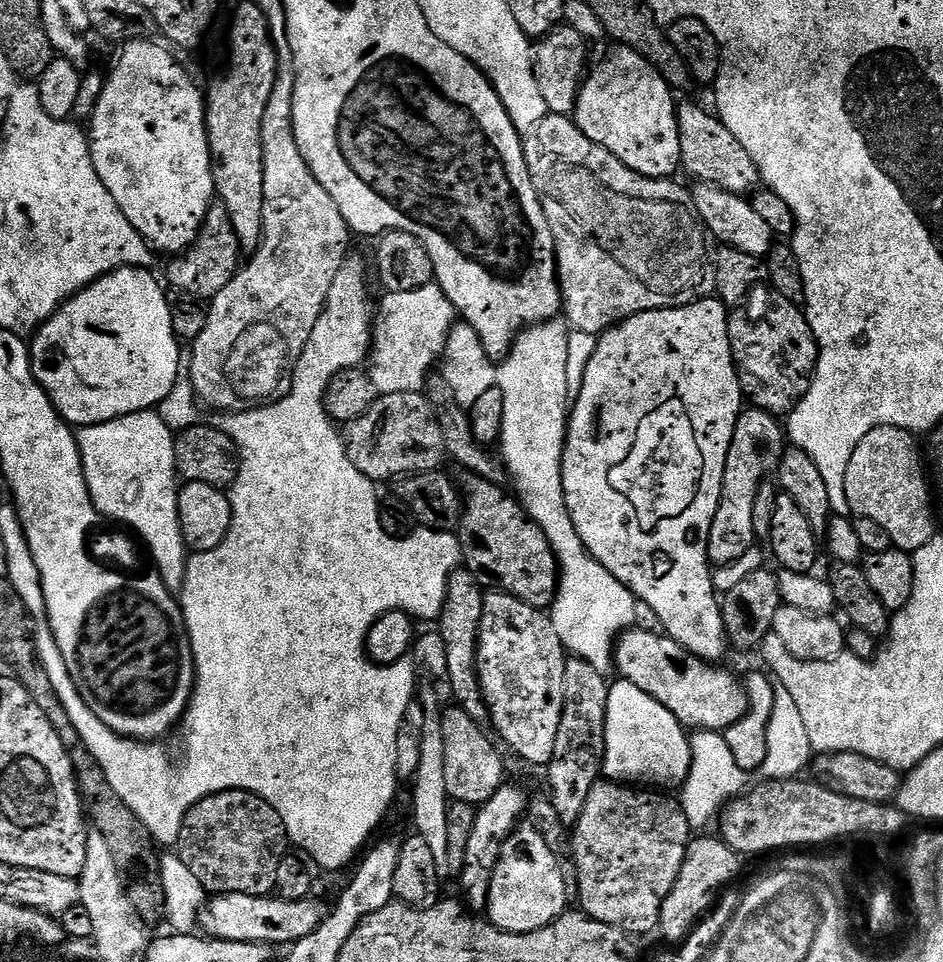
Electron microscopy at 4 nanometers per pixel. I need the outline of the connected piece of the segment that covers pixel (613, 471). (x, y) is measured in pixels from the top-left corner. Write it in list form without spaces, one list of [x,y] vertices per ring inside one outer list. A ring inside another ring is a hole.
[[[719,299],[696,300],[681,308],[663,308],[653,312],[643,312],[637,316],[623,320],[621,324],[608,329],[596,341],[596,349],[586,366],[585,377],[578,396],[571,401],[568,413],[568,433],[564,439],[562,454],[562,490],[566,498],[566,510],[570,510],[570,518],[574,522],[574,530],[578,530],[578,538],[586,546],[586,550],[622,586],[629,588],[637,600],[646,602],[654,614],[658,614],[658,622],[662,622],[664,632],[674,642],[678,642],[692,656],[709,662],[720,662],[724,656],[726,645],[726,625],[722,622],[720,600],[712,581],[713,569],[708,558],[708,535],[714,522],[714,514],[718,510],[718,502],[722,498],[722,474],[726,466],[726,454],[730,450],[730,442],[734,438],[734,426],[738,422],[745,403],[740,390],[740,375],[736,373],[736,364],[732,361],[730,338],[728,337],[728,318],[730,312]]]

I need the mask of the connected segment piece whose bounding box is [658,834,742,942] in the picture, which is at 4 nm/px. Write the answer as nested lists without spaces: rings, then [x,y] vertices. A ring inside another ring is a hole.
[[[700,834],[689,840],[682,870],[678,870],[678,882],[674,882],[674,890],[666,894],[666,902],[662,902],[658,932],[668,940],[683,941],[709,915],[710,909],[731,885],[728,883],[740,868],[741,857],[719,835],[704,835],[708,834]]]

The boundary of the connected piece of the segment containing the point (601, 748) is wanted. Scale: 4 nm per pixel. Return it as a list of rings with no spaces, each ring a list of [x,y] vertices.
[[[576,657],[567,659],[566,673],[563,674],[563,710],[562,719],[558,726],[557,741],[554,744],[554,758],[546,766],[548,772],[548,793],[553,806],[558,813],[560,822],[567,827],[575,827],[581,816],[582,807],[586,804],[590,790],[599,783],[603,773],[603,759],[605,754],[605,707],[608,705],[609,683],[603,673],[595,670],[594,666]]]

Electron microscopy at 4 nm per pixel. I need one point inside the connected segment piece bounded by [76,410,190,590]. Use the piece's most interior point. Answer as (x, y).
(130, 465)

